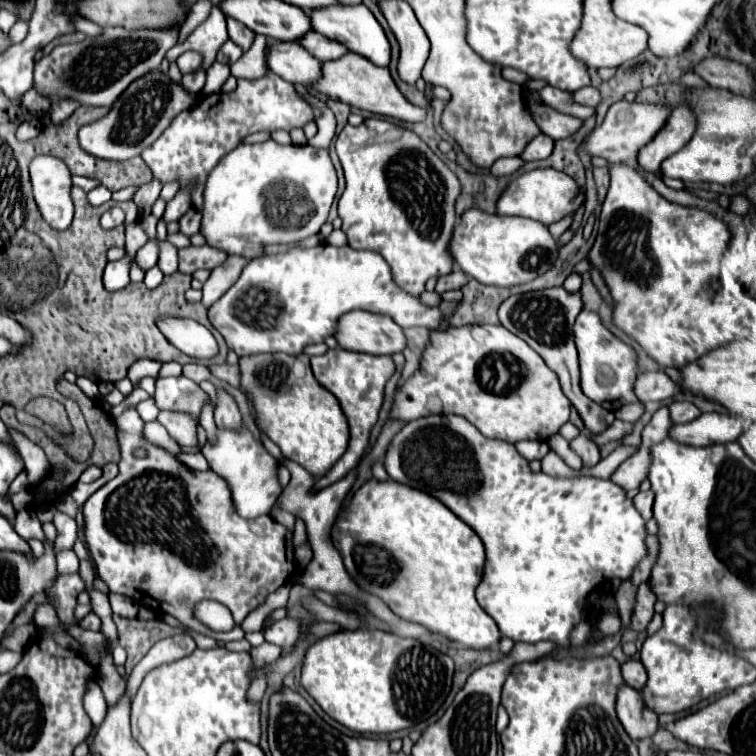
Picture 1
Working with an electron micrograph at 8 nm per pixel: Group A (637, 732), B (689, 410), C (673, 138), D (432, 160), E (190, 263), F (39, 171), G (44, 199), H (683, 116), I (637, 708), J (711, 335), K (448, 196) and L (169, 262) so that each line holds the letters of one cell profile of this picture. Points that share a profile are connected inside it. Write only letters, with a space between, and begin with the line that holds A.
A I
B
C H
D K
E
F G
J
L

